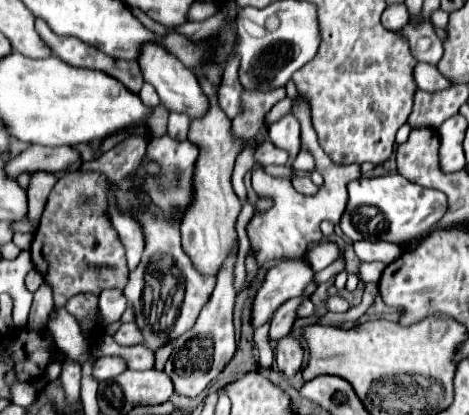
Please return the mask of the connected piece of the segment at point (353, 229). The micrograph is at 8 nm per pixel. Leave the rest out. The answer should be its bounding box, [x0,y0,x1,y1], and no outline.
[341,175,447,243]

